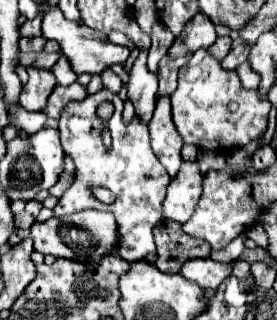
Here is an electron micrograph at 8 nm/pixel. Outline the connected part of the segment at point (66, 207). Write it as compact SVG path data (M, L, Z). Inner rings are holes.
M102 87L98 93L88 95L82 101L68 103L60 113L60 139L64 151L72 157L76 165L74 183L70 189L64 191L58 205L54 207L54 217L64 217L76 211L84 209L100 209L110 211L116 217L118 223L118 243L114 253L122 257L124 261L140 261L148 255L156 253L152 229L156 223L162 221L162 201L166 197L166 187L170 183L170 175L166 175L166 169L162 169L162 163L154 155L150 147L150 135L148 125L136 115L130 123L124 123L122 119L124 101ZM102 101L112 101L116 111L108 121L102 121L96 113L96 107ZM104 127L110 129L112 145L106 147L102 143L102 131ZM94 187L104 187L116 195L114 203L102 203L92 195Z

